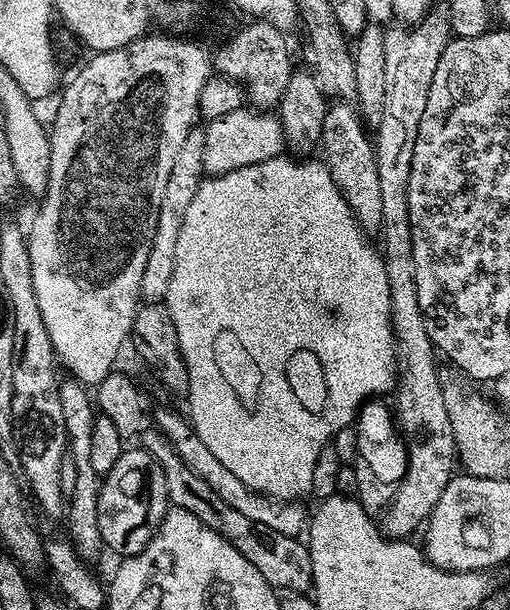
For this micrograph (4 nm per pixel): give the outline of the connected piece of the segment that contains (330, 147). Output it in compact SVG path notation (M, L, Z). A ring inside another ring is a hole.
M345 101L330 104L325 115L320 142L322 151L324 149L327 155L325 162L330 176L350 205L359 227L366 234L376 234L381 229L381 188L378 187L374 142L358 110Z

